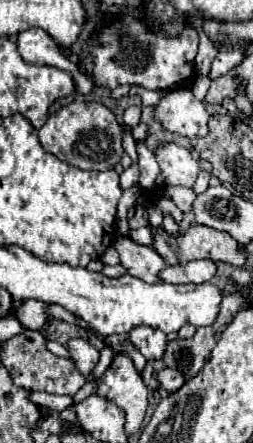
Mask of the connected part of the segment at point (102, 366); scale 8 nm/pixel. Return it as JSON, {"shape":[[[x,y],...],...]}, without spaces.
{"shape":[[[104,346],[104,348],[100,350],[100,362],[98,362],[96,368],[94,368],[94,376],[102,376],[104,370],[110,366],[112,358],[114,358],[114,350],[112,350],[110,346]]]}

